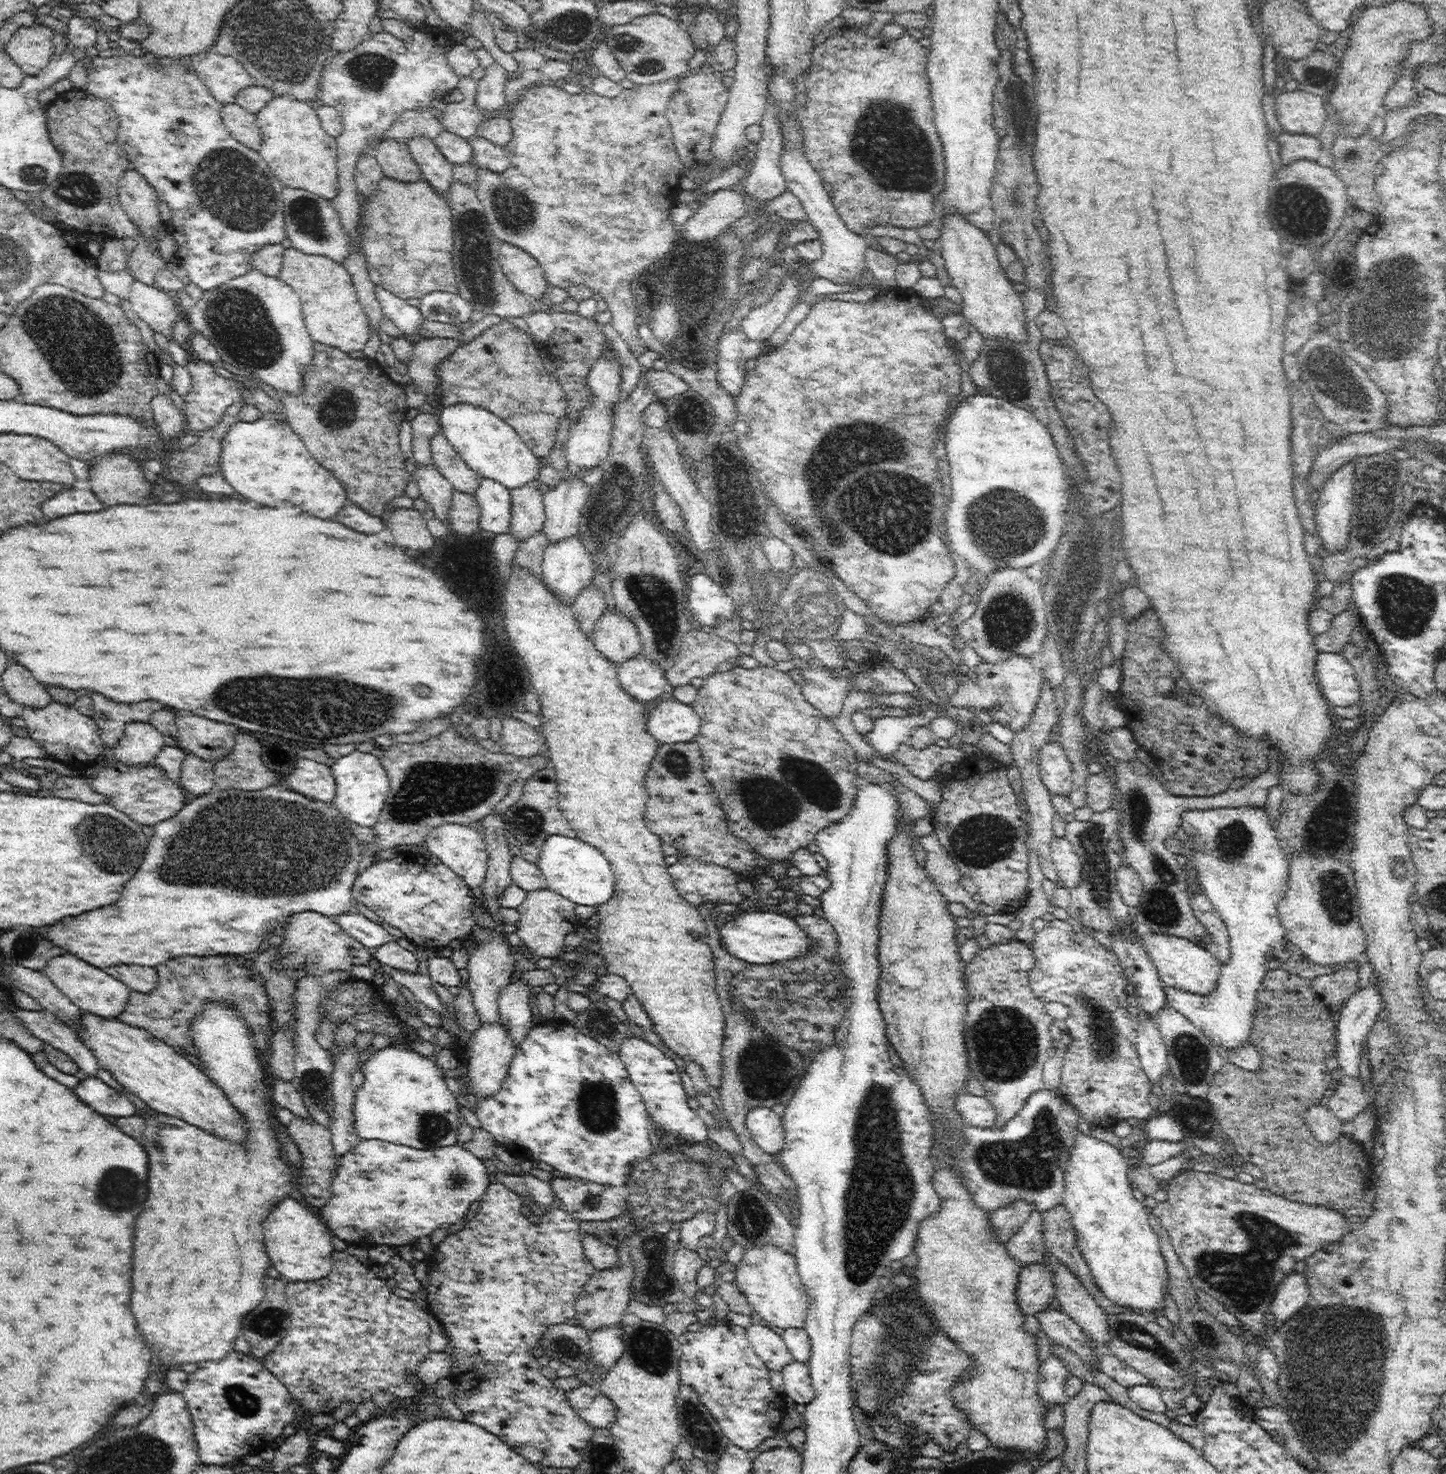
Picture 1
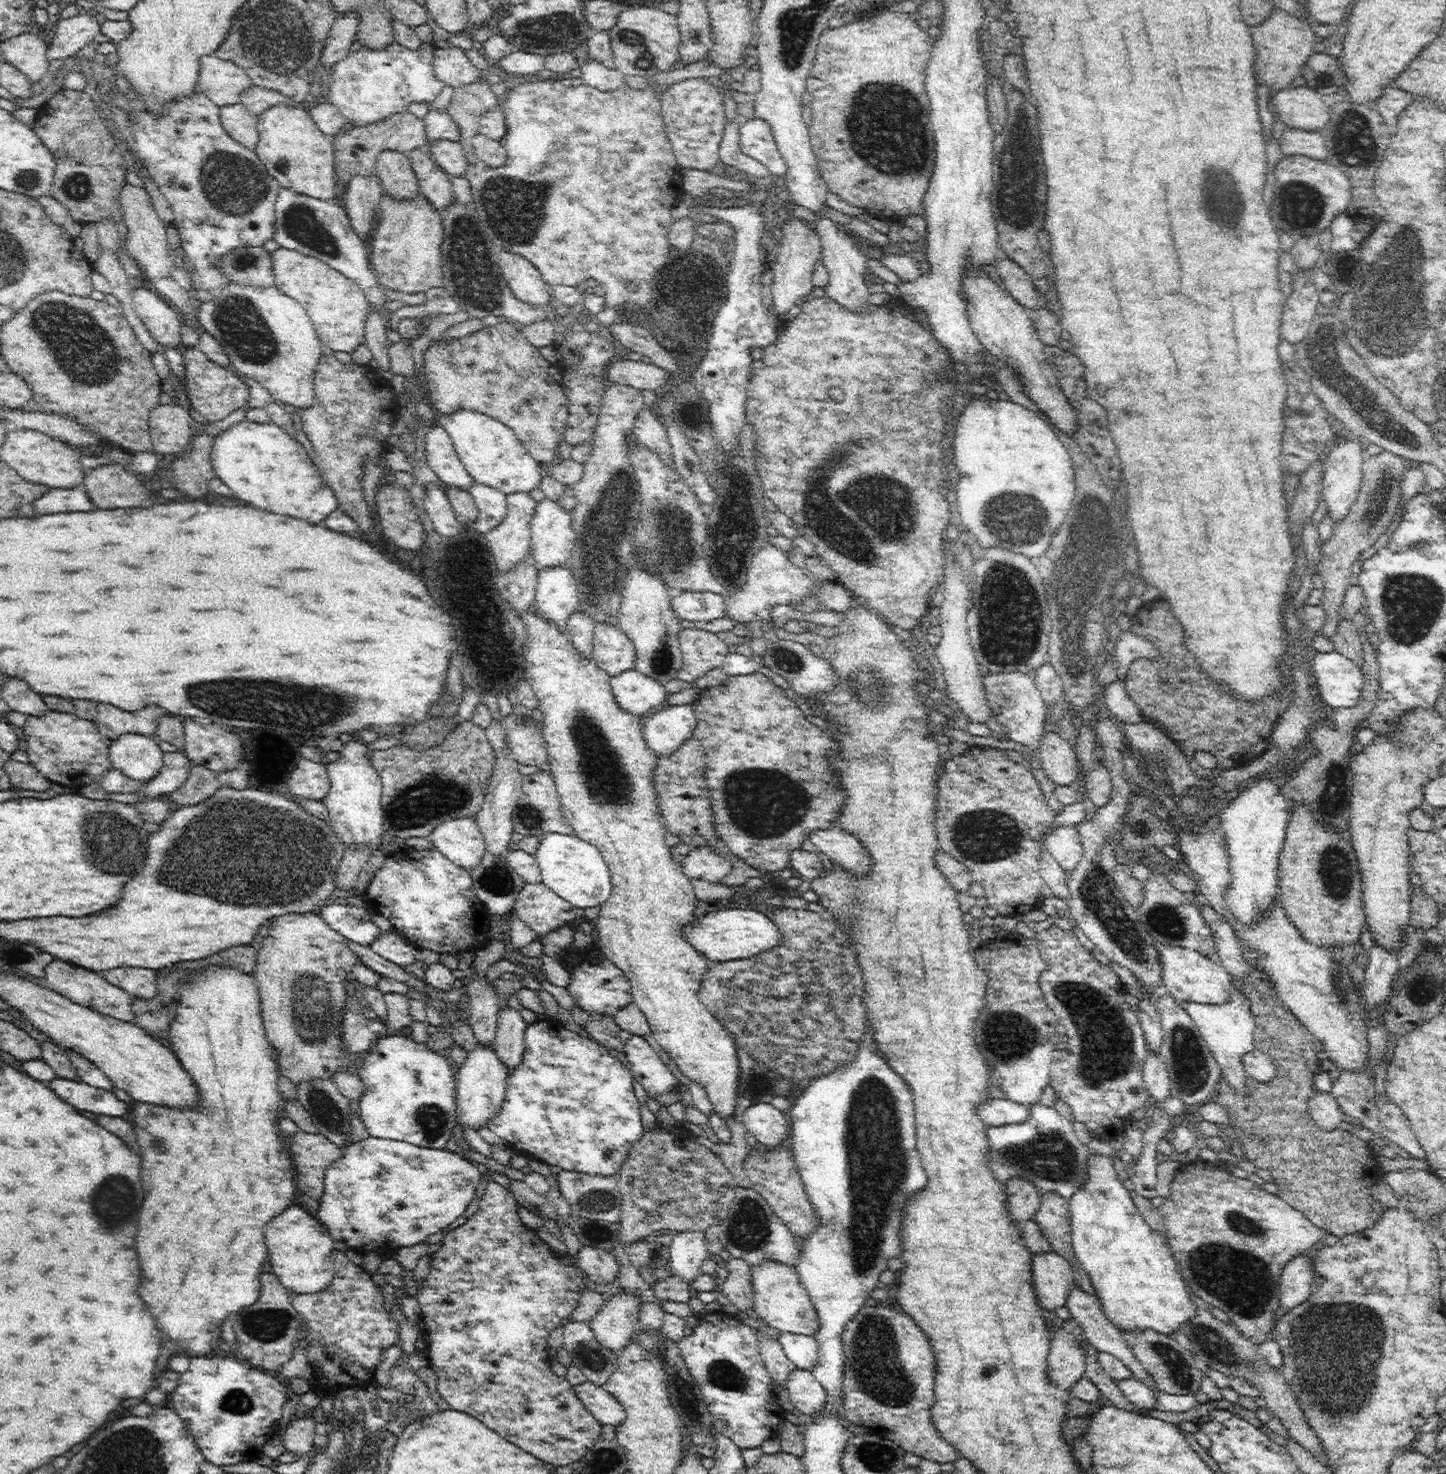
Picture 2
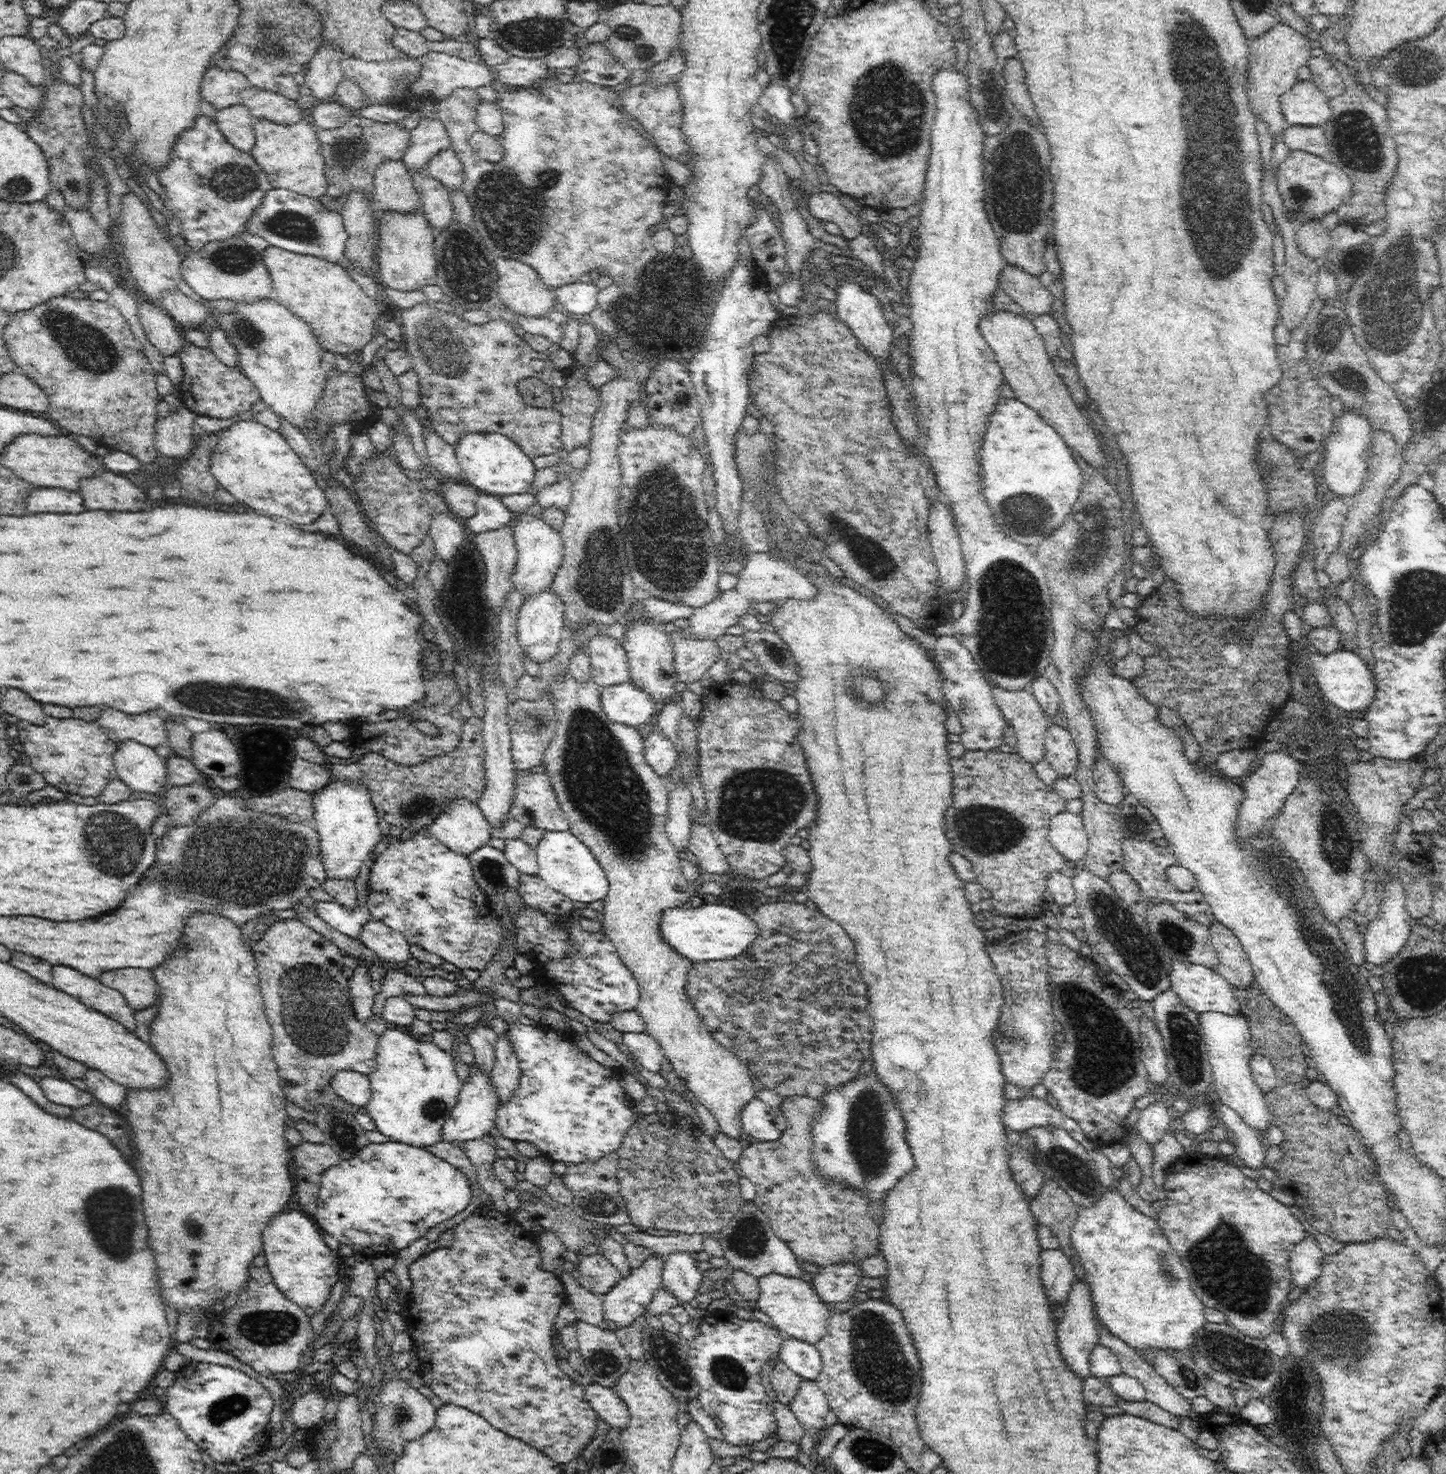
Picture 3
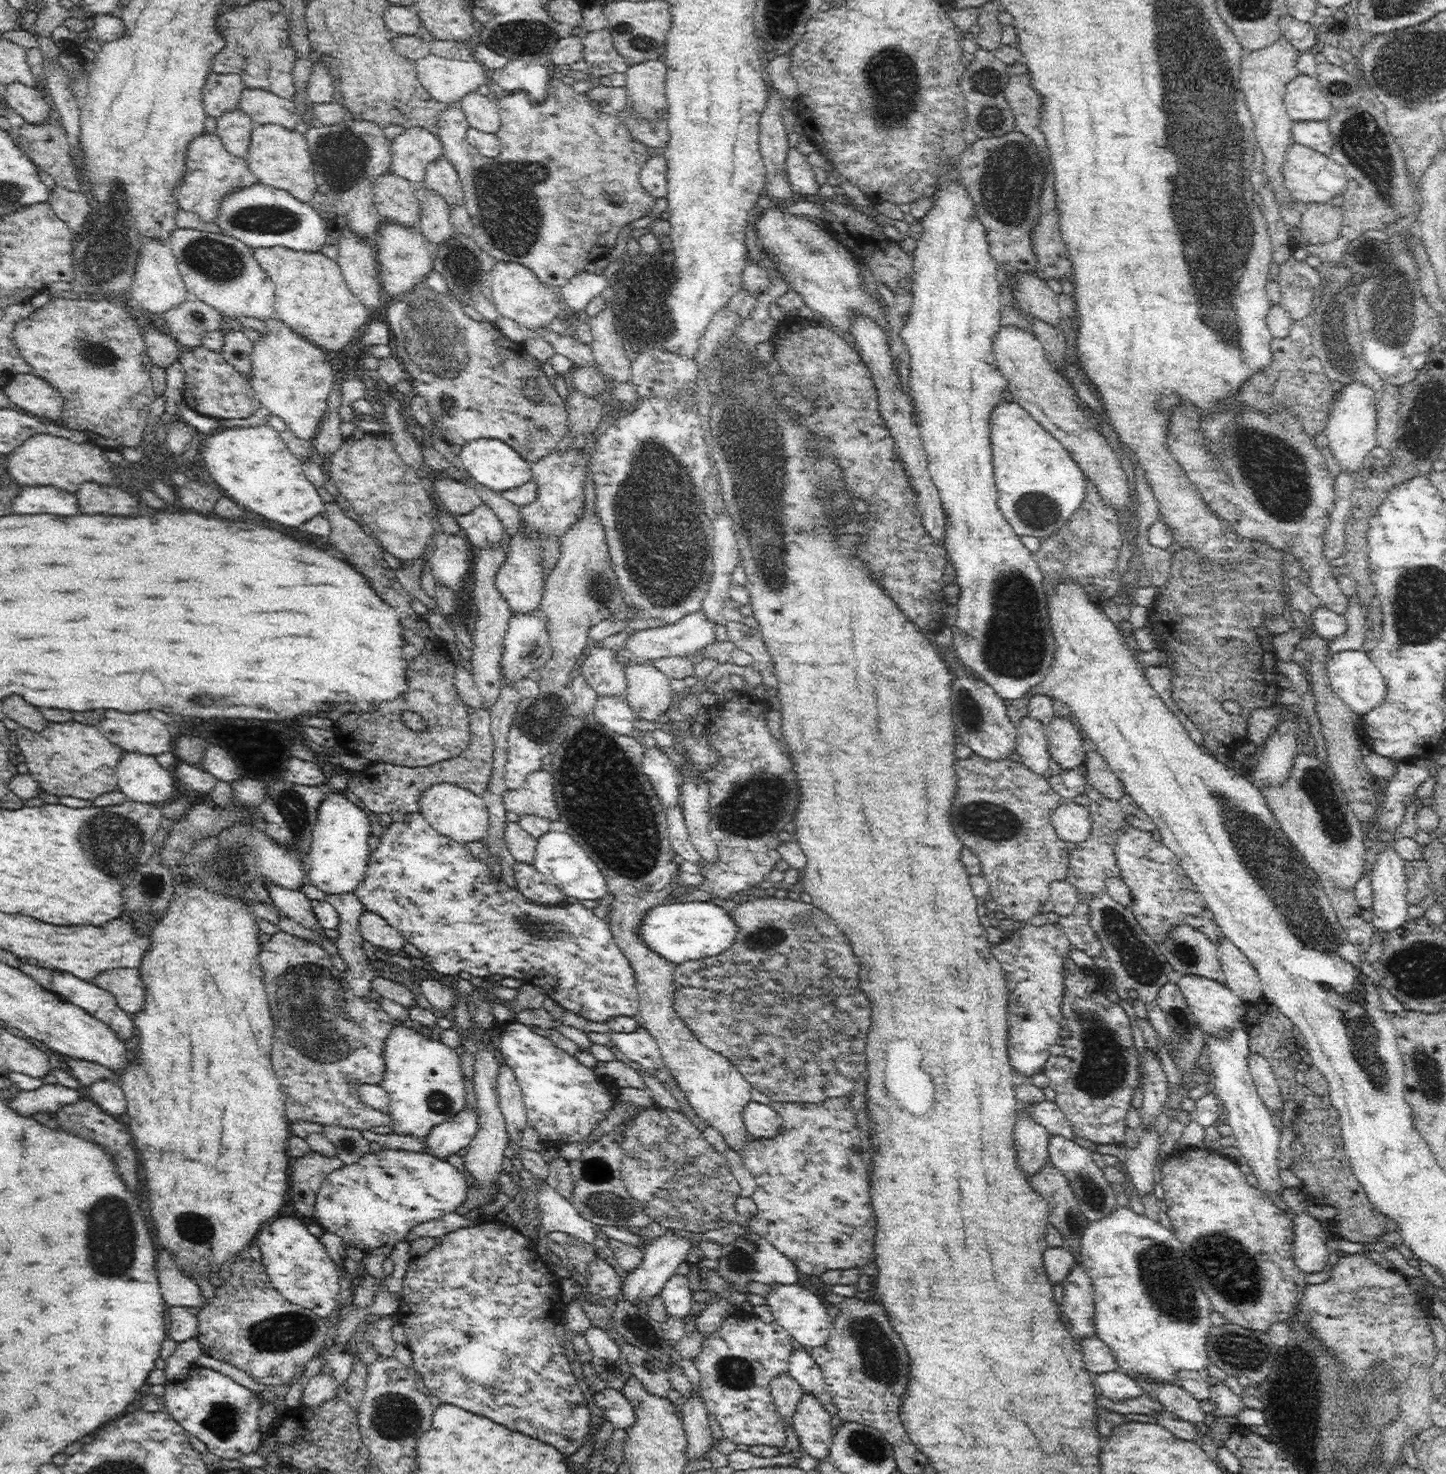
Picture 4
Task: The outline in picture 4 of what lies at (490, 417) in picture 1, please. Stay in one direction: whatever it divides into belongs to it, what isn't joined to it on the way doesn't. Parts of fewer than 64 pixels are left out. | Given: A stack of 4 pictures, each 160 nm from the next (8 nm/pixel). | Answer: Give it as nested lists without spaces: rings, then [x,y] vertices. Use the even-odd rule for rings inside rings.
[[[478,439],[470,441],[462,446],[459,457],[467,478],[472,478],[492,490],[498,492],[508,490],[531,481],[529,463],[501,440]]]

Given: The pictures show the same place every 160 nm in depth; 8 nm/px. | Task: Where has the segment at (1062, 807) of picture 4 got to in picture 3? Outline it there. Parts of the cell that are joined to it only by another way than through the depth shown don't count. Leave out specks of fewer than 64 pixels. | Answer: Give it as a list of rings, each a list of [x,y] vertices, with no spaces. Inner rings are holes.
[[[1064,808],[1050,820],[1050,842],[1053,842],[1065,857],[1074,861],[1088,849],[1088,832],[1085,828],[1080,814],[1074,814]]]

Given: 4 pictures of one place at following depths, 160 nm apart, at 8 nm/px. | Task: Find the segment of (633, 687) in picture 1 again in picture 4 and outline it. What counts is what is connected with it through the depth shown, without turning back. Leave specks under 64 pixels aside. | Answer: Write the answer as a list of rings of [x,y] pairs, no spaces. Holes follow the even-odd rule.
[[[597,697],[593,717],[602,728],[614,735],[627,736],[634,732],[632,721],[635,719],[626,708],[623,698]]]

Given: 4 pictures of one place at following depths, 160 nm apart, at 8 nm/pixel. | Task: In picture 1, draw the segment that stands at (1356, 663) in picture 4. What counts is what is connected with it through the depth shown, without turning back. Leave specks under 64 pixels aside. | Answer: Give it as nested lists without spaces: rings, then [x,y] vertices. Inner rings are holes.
[[[1318,652],[1315,677],[1320,683],[1322,696],[1334,706],[1350,706],[1362,699],[1353,666],[1340,653]]]

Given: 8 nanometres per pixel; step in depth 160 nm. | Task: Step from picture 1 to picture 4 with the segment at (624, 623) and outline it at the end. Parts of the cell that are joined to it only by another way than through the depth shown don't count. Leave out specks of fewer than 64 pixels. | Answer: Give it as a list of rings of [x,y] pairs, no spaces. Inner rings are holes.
[[[591,645],[579,673],[597,697],[624,698],[627,688],[624,667],[614,659],[611,649]]]

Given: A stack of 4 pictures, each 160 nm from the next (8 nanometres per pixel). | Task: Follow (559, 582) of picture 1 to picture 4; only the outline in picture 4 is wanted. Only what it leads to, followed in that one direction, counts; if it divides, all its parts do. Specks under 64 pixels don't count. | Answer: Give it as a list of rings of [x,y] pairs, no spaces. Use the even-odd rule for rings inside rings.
[[[532,615],[511,618],[503,636],[503,651],[498,662],[498,674],[501,687],[514,688],[514,684],[522,678],[528,678],[529,672],[538,670],[546,664],[551,656],[551,648],[546,638],[546,625],[543,617]]]

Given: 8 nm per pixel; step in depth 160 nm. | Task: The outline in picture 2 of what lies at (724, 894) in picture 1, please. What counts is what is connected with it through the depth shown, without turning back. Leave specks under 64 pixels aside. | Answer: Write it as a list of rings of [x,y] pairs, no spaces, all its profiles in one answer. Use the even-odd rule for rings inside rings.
[[[710,844],[693,847],[682,865],[690,878],[701,877],[711,883],[720,881],[731,872],[730,861],[710,850]]]

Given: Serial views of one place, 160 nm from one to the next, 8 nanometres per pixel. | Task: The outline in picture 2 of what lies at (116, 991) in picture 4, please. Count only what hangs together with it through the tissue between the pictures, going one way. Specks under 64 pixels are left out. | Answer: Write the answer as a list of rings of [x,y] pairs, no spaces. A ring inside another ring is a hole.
[[[118,968],[102,974],[110,984],[126,990],[130,998],[152,1000],[157,994],[156,974],[146,968]]]

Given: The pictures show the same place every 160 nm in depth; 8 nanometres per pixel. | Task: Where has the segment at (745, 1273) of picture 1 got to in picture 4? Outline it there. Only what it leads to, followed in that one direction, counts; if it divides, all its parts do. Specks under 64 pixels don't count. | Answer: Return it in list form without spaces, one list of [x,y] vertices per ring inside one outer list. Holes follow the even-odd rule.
[[[798,1283],[789,1285],[774,1285],[773,1291],[767,1297],[767,1304],[771,1307],[775,1322],[788,1331],[788,1334],[805,1348],[810,1349],[824,1346],[834,1328],[833,1320],[826,1311],[826,1304],[818,1293],[810,1288],[802,1287]]]

